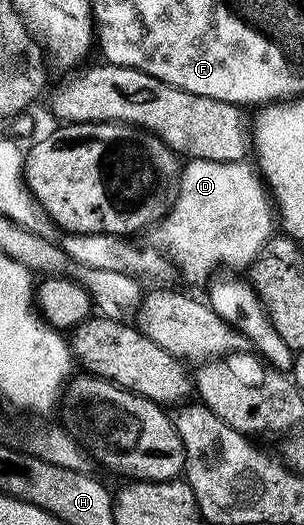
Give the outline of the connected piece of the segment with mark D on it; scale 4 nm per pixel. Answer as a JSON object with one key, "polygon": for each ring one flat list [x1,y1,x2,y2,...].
{"polygon":[[190,158,181,170,177,198,168,214,157,223,152,234,154,240,173,257,174,264,181,269,181,274,187,281,205,284,217,274,217,265,234,266,237,270,244,266,245,269,252,267,270,238,274,237,275,203,264,177,252,161,220,162]]}

